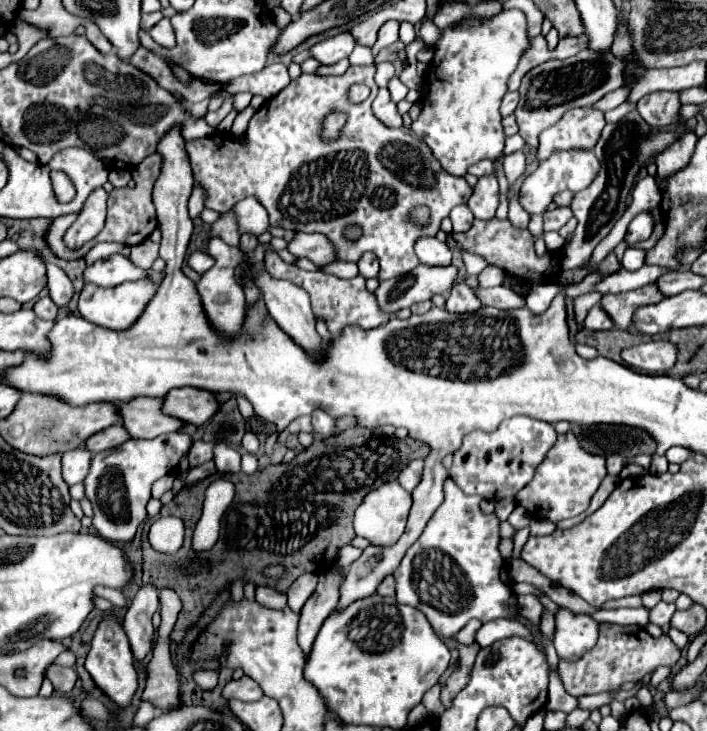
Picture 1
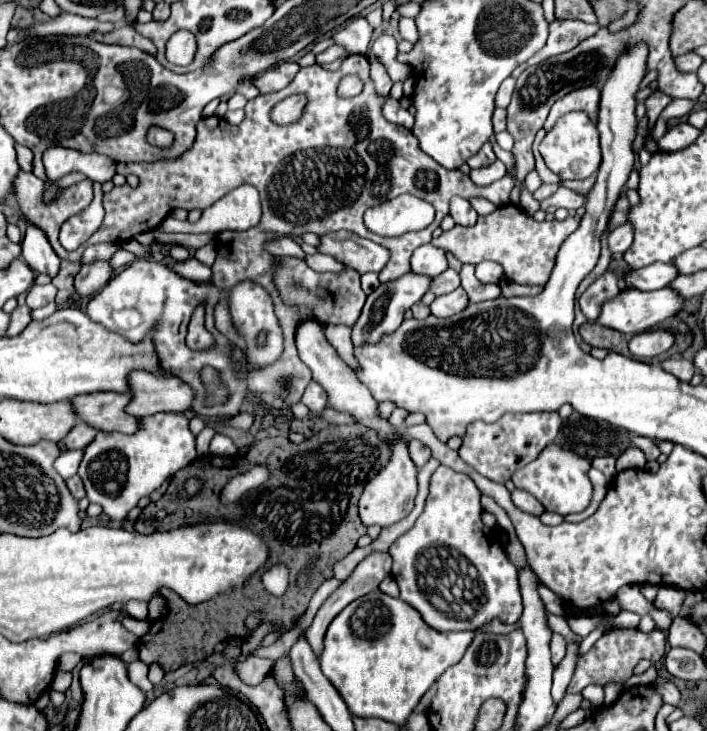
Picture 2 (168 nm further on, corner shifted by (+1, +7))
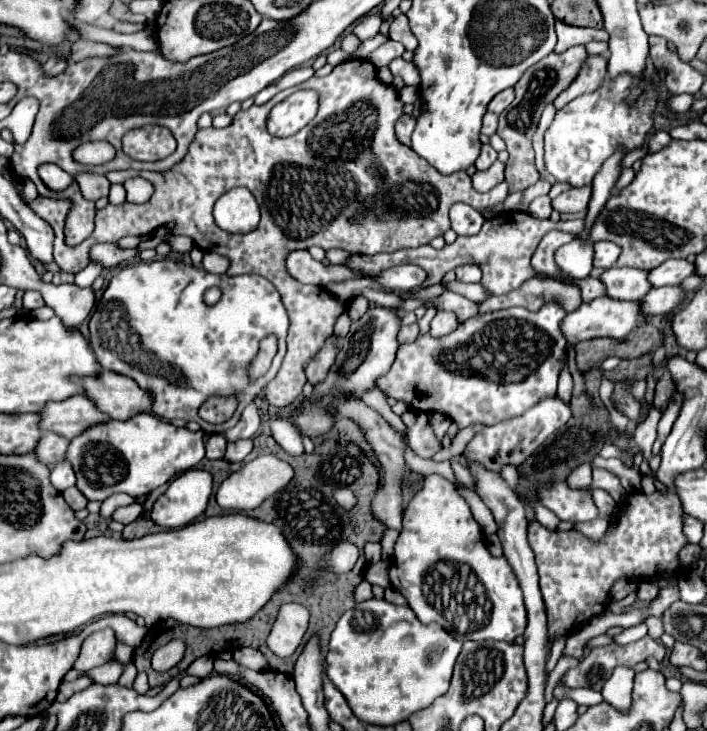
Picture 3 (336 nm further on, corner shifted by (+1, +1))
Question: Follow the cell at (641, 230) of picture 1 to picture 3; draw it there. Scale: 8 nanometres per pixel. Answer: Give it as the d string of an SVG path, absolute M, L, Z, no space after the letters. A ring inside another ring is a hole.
M598 241L594 245L594 267L610 269L616 263L618 255L620 255L620 247L616 247L616 243Z

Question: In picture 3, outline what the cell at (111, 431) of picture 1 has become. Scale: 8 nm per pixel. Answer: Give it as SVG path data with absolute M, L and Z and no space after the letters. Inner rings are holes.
M44 433L40 437L40 443L36 443L34 447L34 455L46 467L54 467L54 463L64 461L66 447L68 447L68 439L62 439L60 435L54 435L54 433Z

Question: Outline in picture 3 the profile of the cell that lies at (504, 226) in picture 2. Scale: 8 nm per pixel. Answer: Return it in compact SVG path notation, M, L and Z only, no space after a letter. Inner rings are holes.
M510 211L510 213L502 213L496 215L492 219L488 219L482 227L482 231L474 237L458 237L456 243L446 245L444 249L432 249L430 245L422 245L416 249L402 249L394 253L378 253L378 255L350 255L350 259L346 261L346 265L350 269L356 271L364 271L368 275L376 275L382 269L388 269L392 266L412 263L418 265L422 269L426 269L428 281L426 285L440 283L442 277L456 269L462 263L476 263L482 269L482 287L490 293L490 295L506 295L514 289L518 289L526 279L536 277L532 265L530 265L530 257L536 251L540 239L550 231L550 229L566 229L570 233L580 233L584 231L584 221L582 219L574 219L574 221L552 221L552 219L538 219L532 217L528 213L522 211Z

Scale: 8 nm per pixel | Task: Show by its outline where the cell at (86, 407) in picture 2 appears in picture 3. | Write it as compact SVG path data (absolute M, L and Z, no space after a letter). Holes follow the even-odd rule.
M72 395L70 399L46 403L40 411L40 429L52 431L66 439L80 435L86 427L108 421L108 415L96 409L96 405L84 395Z

